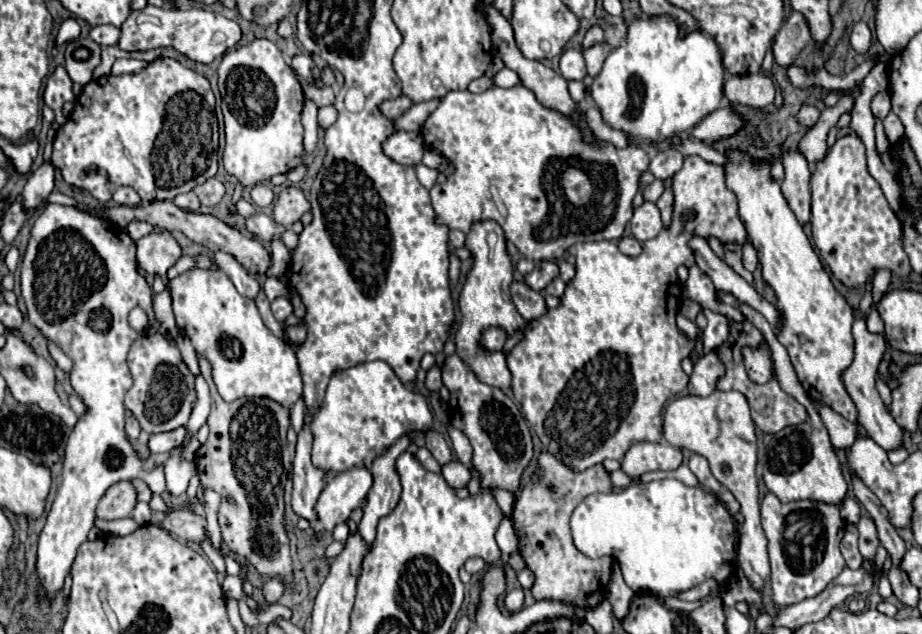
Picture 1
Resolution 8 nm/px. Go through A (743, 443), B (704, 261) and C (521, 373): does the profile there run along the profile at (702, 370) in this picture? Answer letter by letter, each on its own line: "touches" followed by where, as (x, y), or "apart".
A: touches (700, 396)
B: apart
C: touches (687, 383)

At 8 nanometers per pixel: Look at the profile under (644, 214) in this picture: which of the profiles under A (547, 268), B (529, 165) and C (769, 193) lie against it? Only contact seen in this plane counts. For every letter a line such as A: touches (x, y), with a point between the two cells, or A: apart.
A: apart
B: touches (631, 217)
C: apart

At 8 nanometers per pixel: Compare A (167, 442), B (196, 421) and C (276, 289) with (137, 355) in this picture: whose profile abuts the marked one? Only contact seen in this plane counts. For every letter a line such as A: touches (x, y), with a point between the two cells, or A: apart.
A: touches (167, 431)
B: touches (194, 402)
C: apart

